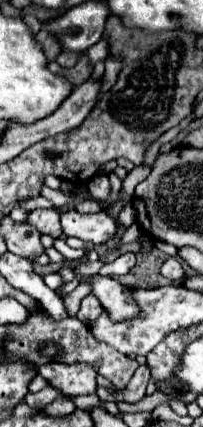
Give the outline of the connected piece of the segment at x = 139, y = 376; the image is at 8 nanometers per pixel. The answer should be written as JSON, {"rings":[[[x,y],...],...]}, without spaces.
{"rings":[[[141,364],[135,370],[127,388],[109,390],[103,386],[97,386],[95,394],[99,396],[101,406],[103,406],[103,402],[139,402],[145,396],[145,388],[147,388],[149,380],[151,380],[151,370],[147,364]]]}

